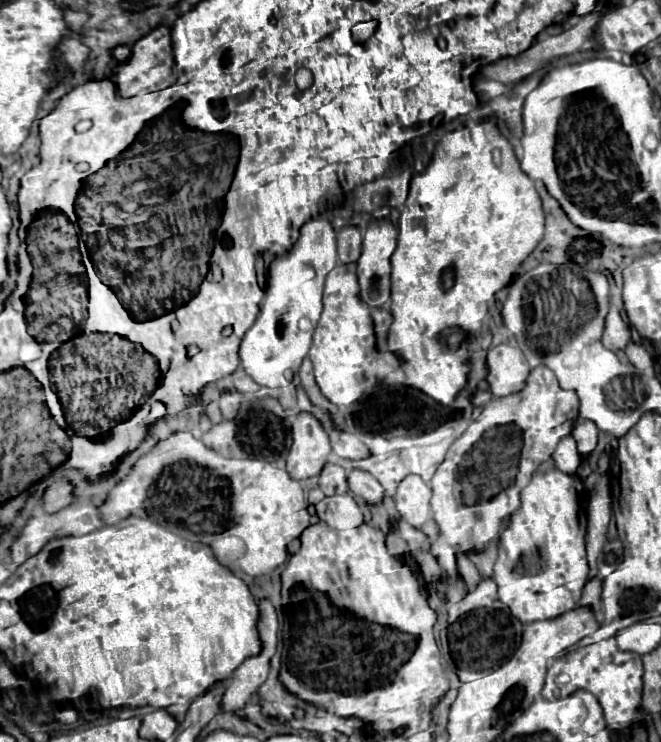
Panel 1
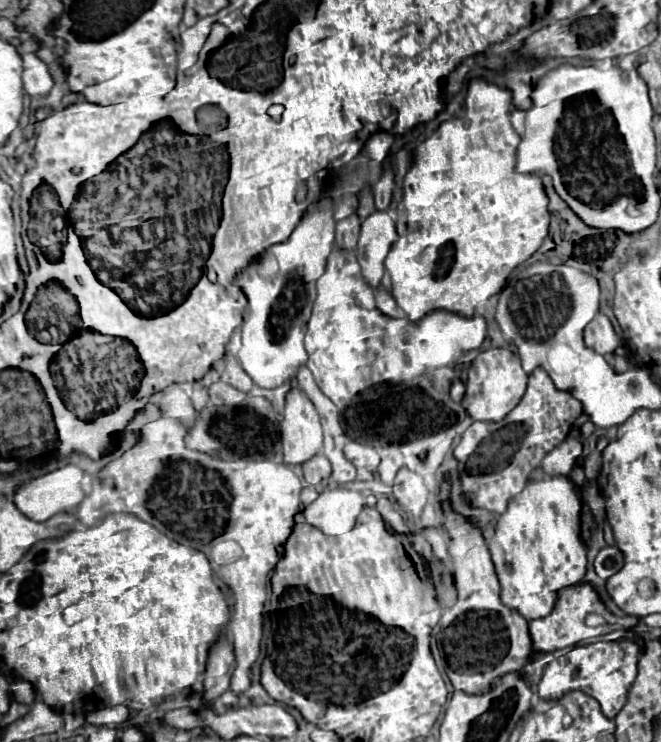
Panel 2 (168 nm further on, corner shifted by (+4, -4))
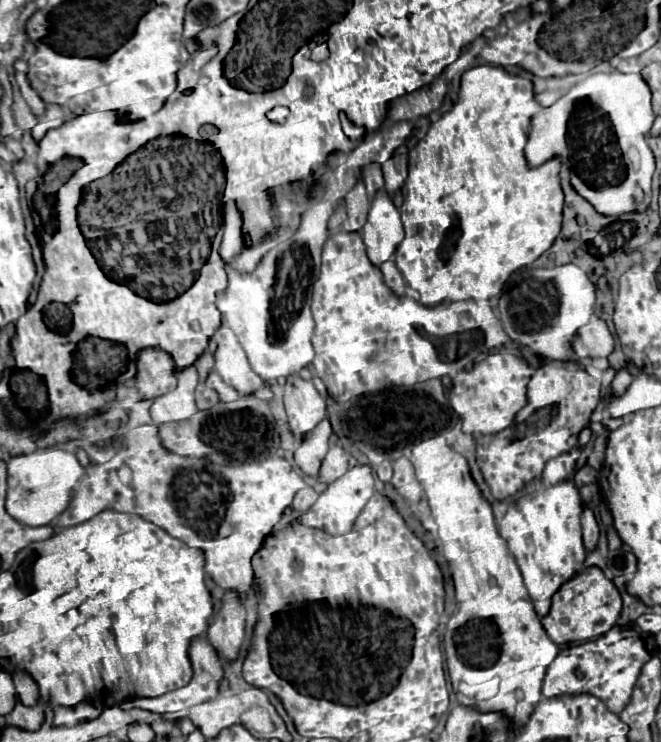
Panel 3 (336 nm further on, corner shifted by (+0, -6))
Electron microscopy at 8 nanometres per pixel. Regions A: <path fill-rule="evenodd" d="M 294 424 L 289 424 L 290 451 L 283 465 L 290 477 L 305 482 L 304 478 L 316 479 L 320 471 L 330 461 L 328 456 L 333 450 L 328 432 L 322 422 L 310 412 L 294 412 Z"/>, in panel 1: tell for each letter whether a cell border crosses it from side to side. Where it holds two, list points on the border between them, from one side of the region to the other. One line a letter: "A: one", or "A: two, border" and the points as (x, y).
A: one

